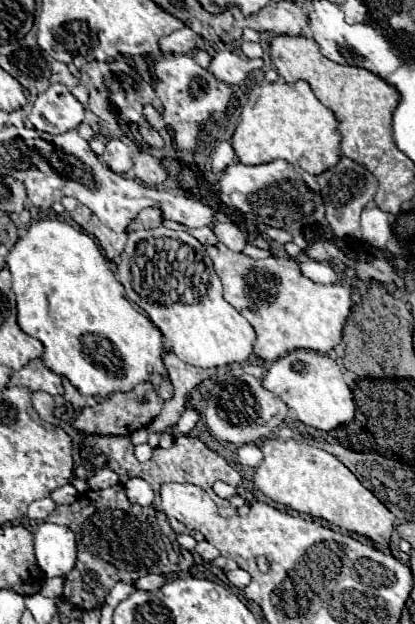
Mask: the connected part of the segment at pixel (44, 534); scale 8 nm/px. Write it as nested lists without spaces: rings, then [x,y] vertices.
[[[43,523],[35,533],[35,557],[47,579],[65,577],[77,561],[73,531],[69,527]]]

